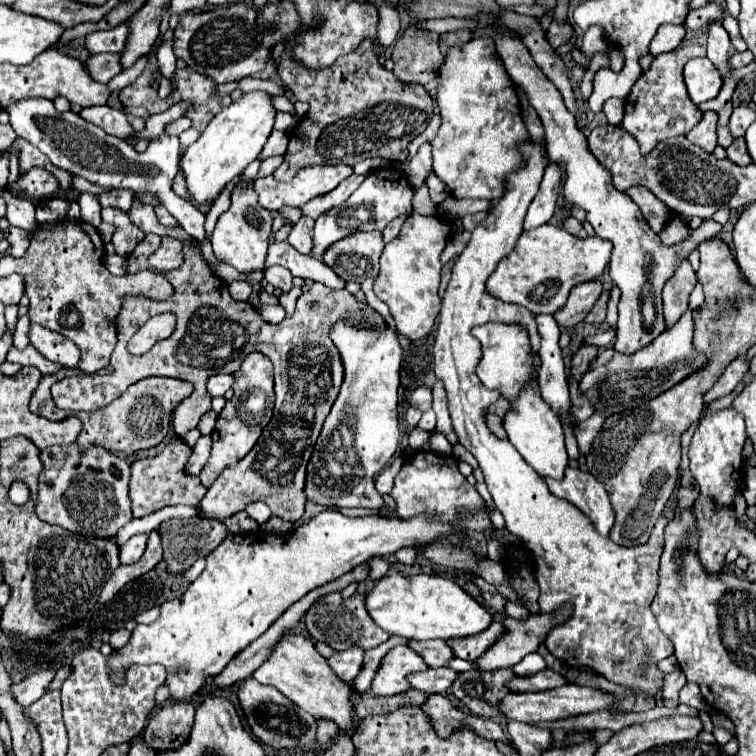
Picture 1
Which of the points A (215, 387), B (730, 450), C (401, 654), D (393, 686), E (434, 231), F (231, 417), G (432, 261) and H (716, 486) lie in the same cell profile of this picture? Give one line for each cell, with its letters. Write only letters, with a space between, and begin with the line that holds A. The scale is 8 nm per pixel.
A
B H
C D
E G
F

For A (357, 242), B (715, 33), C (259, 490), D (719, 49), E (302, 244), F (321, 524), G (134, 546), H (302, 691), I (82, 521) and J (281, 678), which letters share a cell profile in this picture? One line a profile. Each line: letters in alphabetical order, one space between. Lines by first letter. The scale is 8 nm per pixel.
A
B D
C
E
F
G
H J
I

